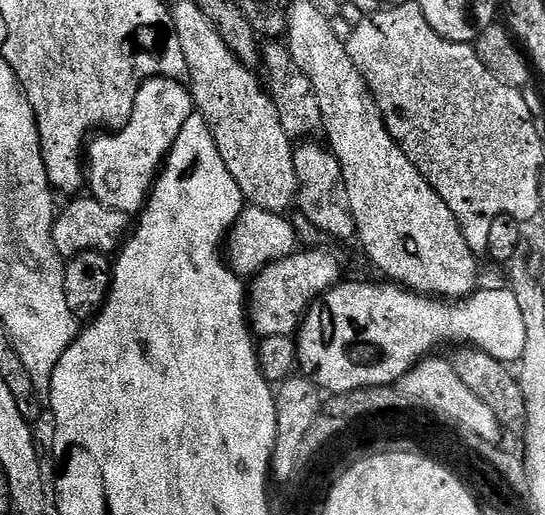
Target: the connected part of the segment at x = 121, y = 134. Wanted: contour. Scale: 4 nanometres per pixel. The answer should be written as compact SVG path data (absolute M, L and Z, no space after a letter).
M161 76L144 81L123 128L115 134L97 135L87 145L86 180L90 188L92 184L91 199L119 212L139 213L148 203L148 194L164 161L168 159L172 143L178 138L186 118L193 114L191 91L181 81Z

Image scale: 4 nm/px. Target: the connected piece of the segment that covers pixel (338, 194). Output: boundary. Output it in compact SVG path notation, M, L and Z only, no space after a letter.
M316 142L301 143L292 153L294 174L300 187L299 215L307 218L325 237L333 236L336 240L353 239L356 236L356 223L350 210L350 194L346 194L346 182L340 164L323 143L312 143Z

